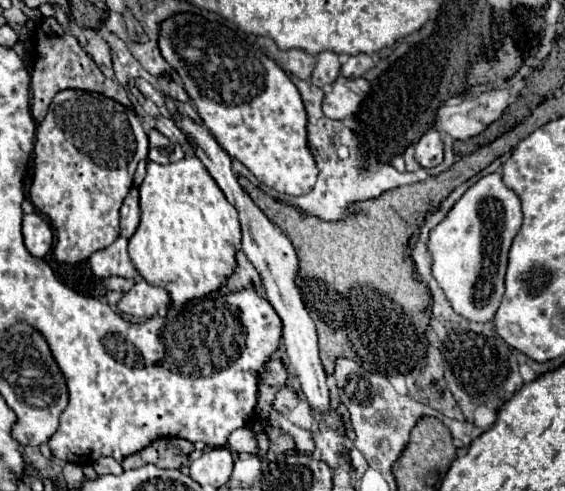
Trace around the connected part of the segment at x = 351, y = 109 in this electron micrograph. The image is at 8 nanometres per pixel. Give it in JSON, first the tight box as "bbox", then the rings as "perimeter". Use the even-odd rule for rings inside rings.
{"bbox":[322,75,370,119],"perimeter":[[[340,75],[332,83],[330,93],[324,97],[324,103],[322,103],[324,115],[330,119],[348,119],[354,113],[358,113],[360,103],[368,93],[370,93],[370,83],[364,77],[350,81]],[[352,83],[354,83],[354,89],[350,89]]]}

